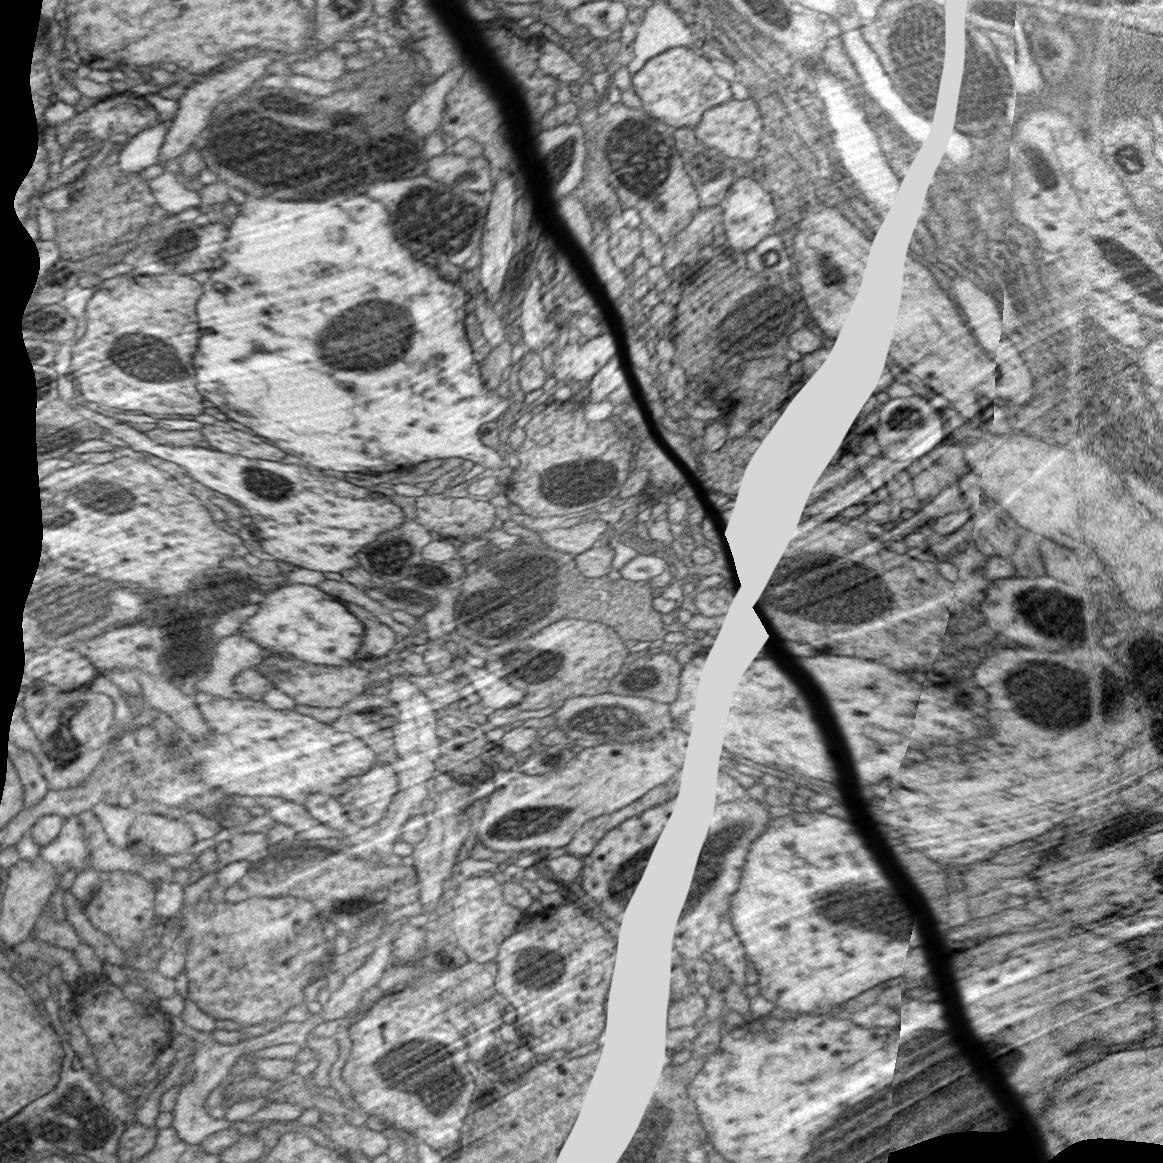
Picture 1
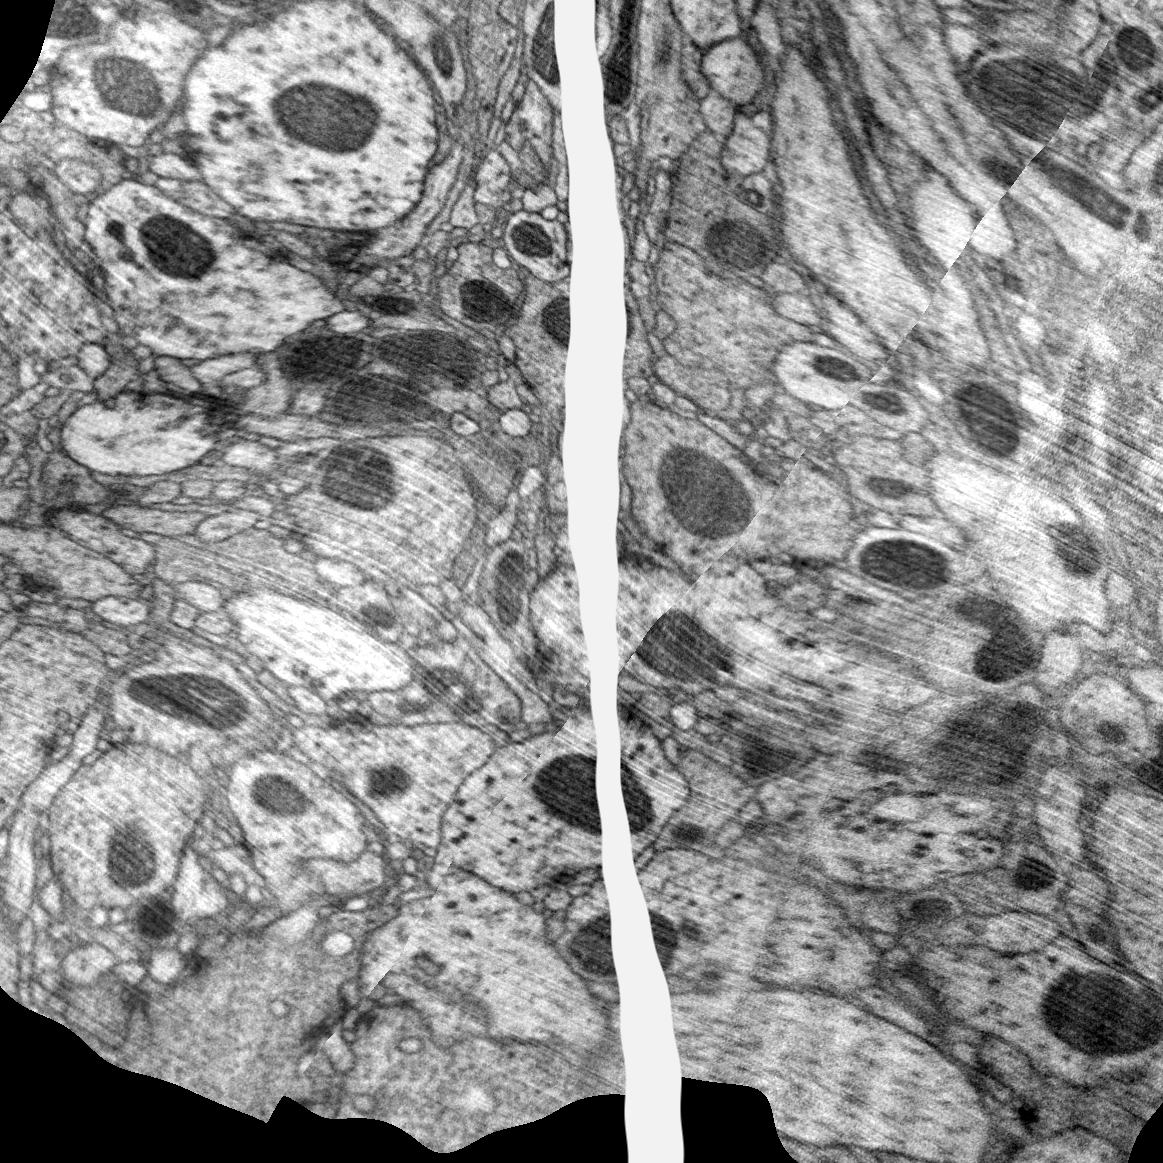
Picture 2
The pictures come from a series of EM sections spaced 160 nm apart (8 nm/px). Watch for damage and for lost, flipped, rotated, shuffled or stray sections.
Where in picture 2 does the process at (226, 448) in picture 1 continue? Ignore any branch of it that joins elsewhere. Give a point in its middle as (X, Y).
(194, 196)

